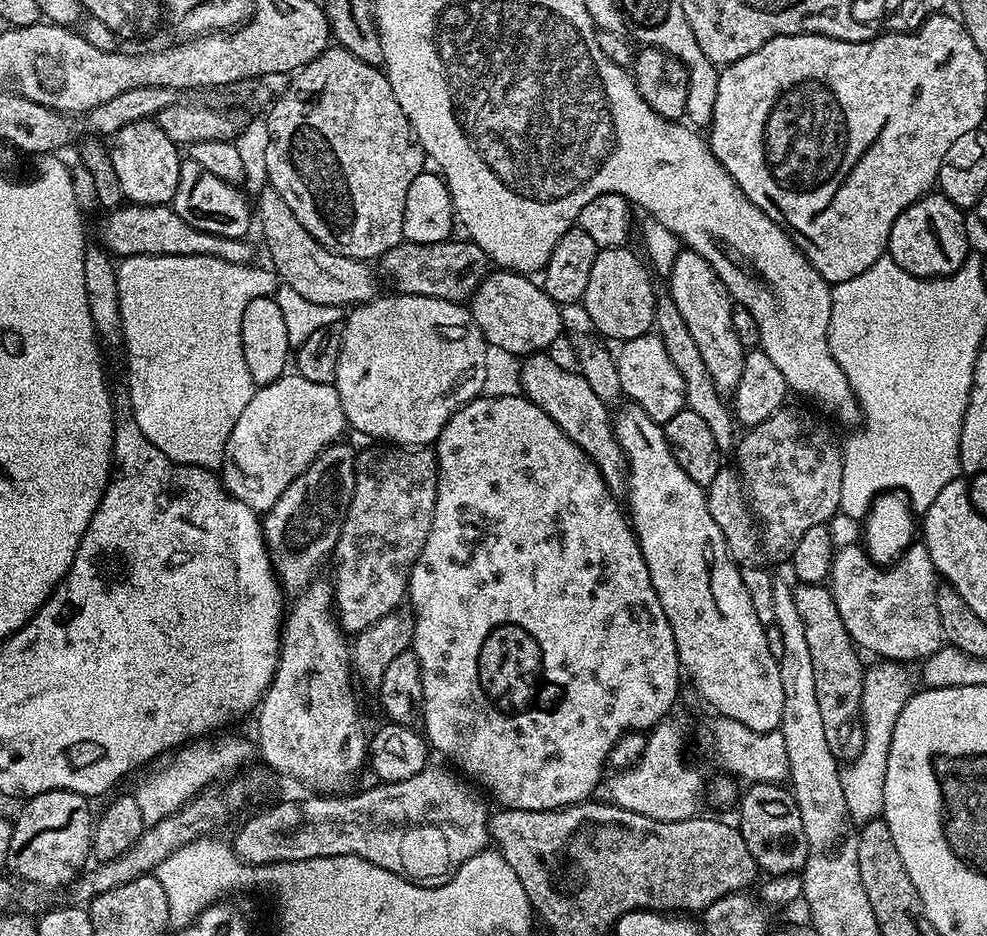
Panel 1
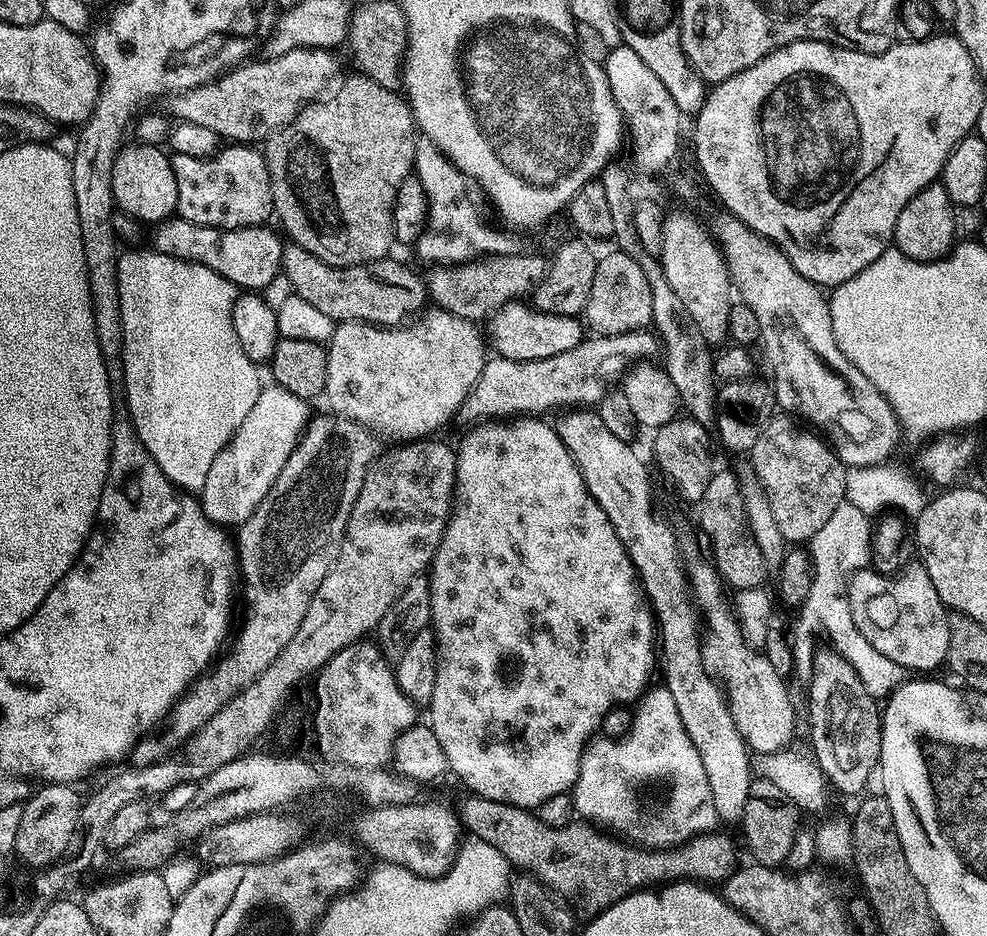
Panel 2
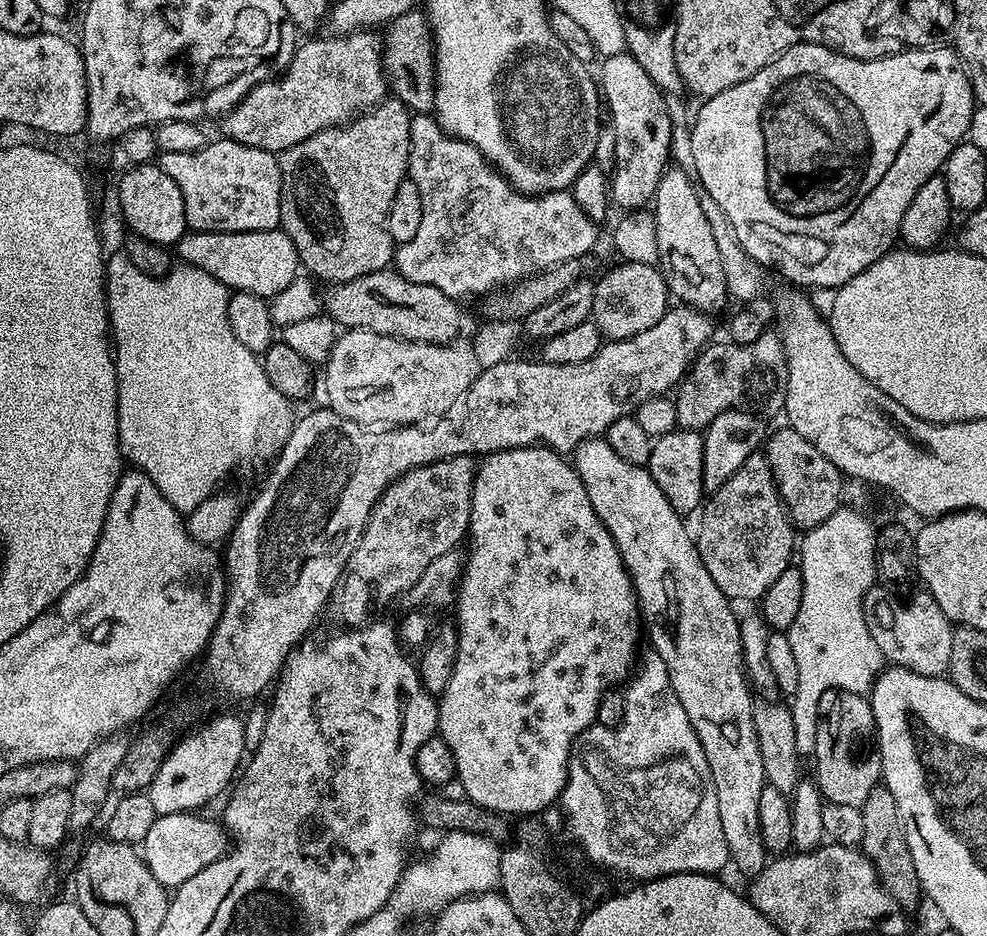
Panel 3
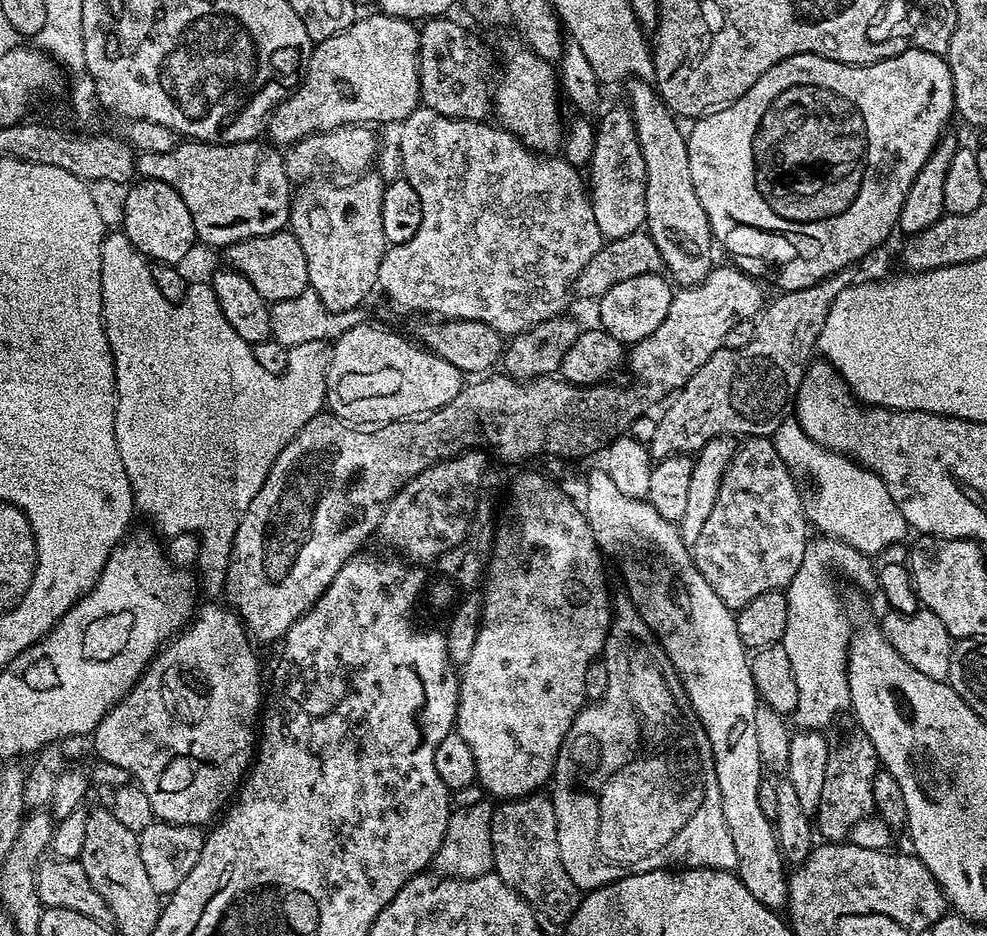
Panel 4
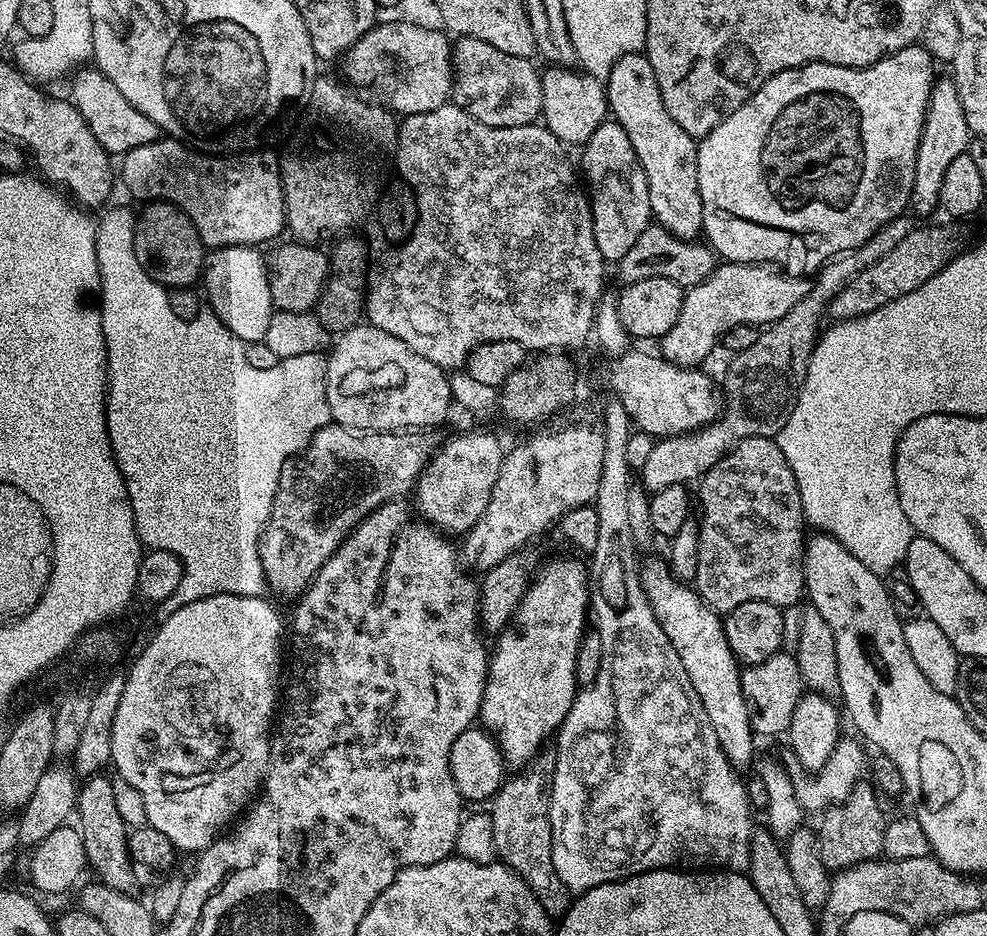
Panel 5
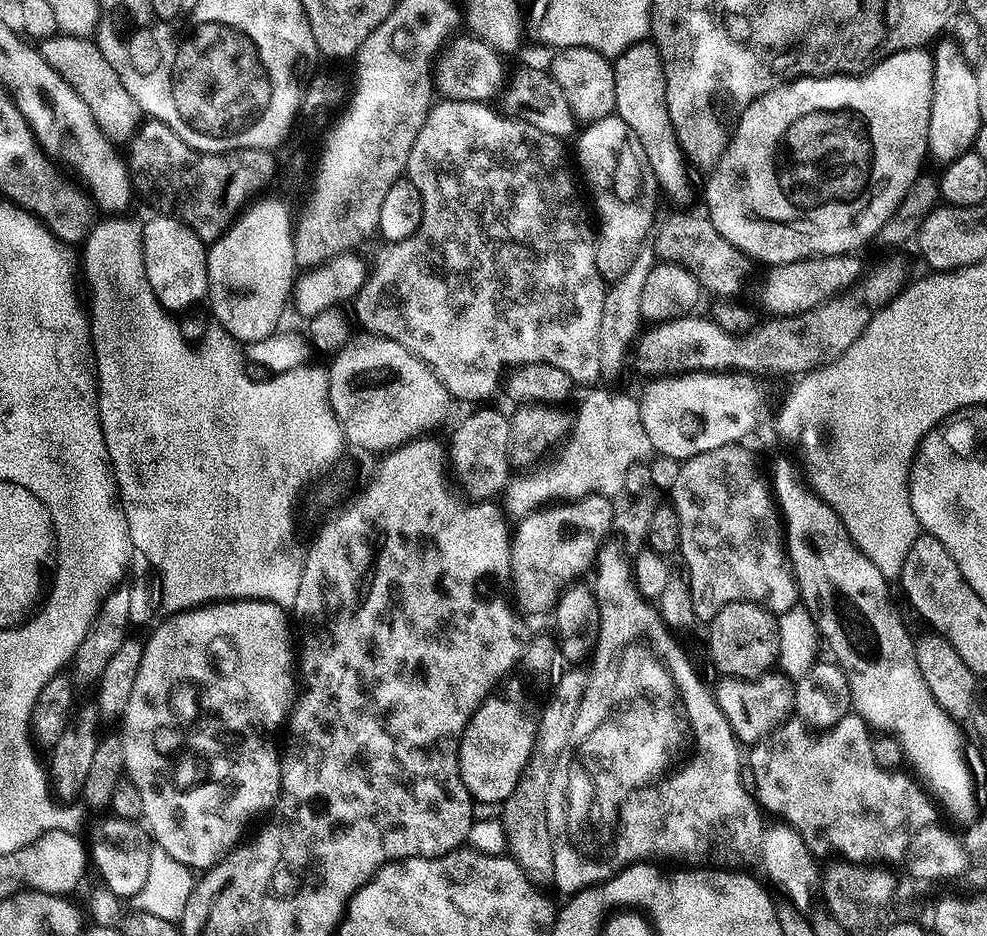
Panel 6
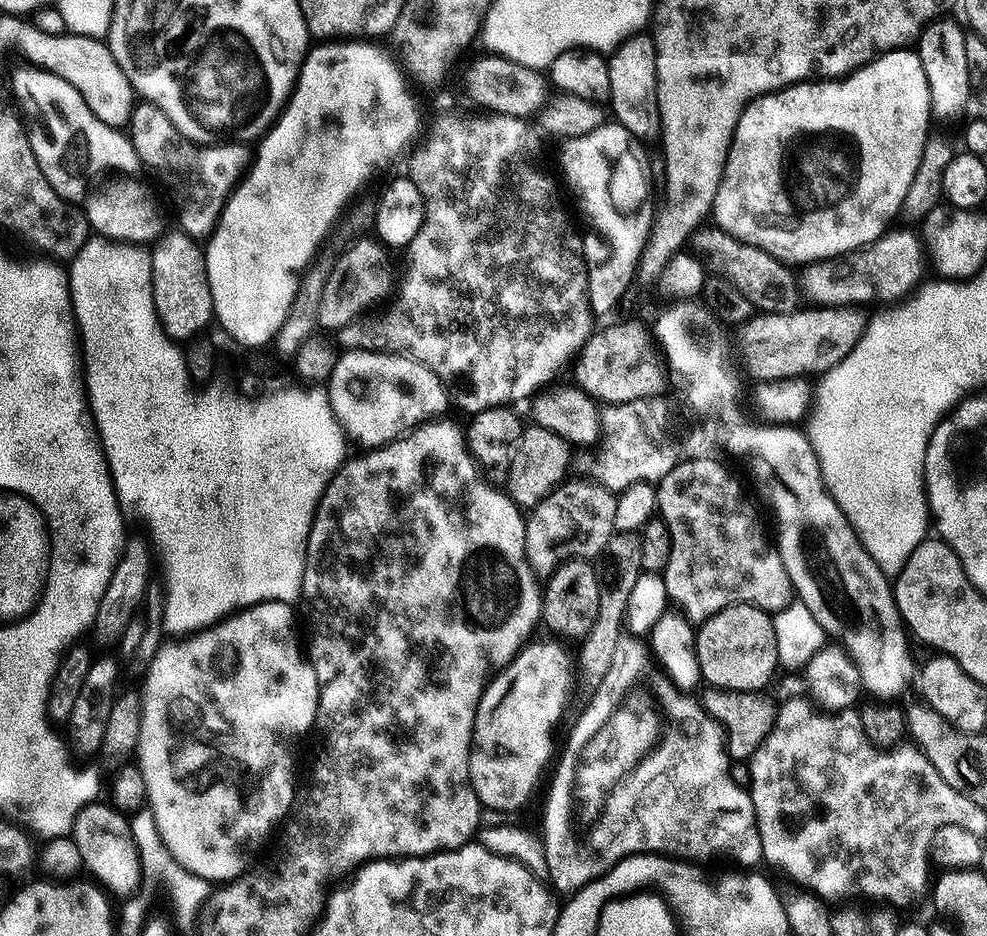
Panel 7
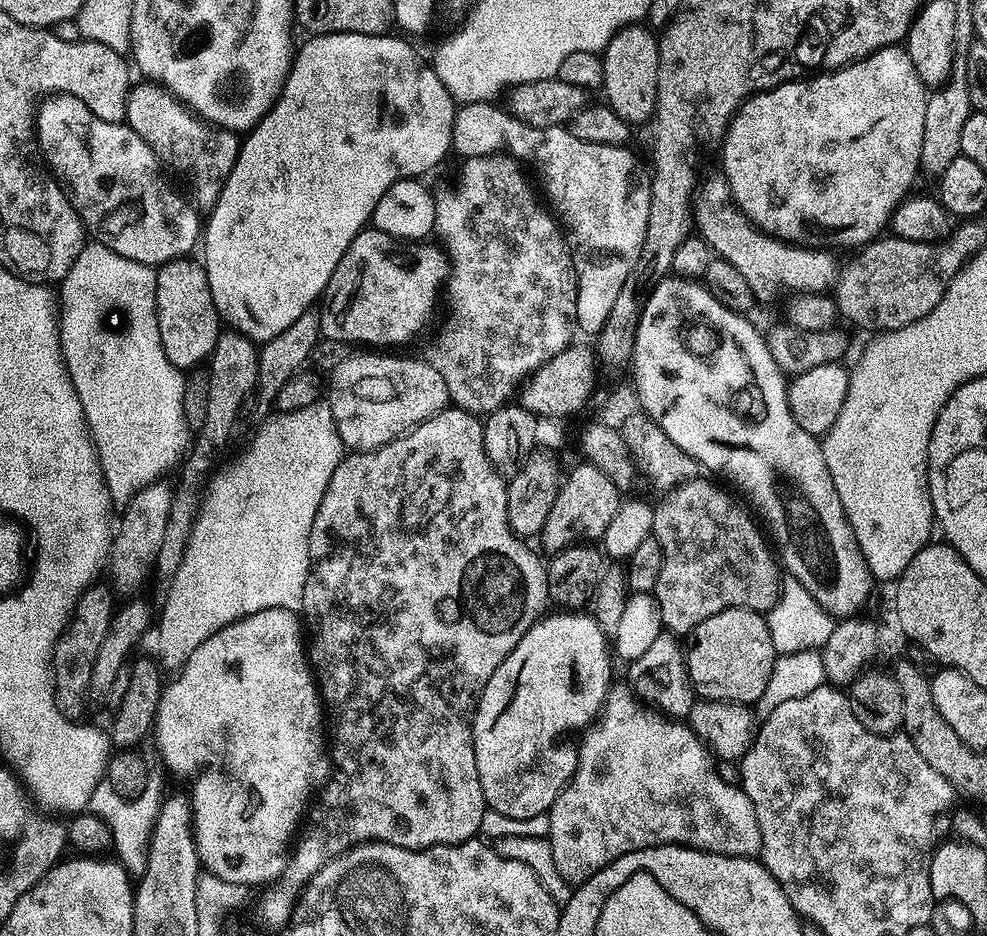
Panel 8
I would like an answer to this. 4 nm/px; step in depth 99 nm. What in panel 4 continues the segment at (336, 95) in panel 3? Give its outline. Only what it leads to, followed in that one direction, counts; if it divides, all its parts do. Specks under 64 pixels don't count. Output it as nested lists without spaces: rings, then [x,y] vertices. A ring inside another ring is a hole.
[[[379,10],[373,12],[373,16],[361,15],[349,28],[319,41],[313,47],[298,87],[266,121],[266,136],[273,145],[297,144],[302,138],[344,128],[347,124],[395,125],[403,122],[415,108],[421,107],[420,34],[417,25],[411,20],[387,16]]]

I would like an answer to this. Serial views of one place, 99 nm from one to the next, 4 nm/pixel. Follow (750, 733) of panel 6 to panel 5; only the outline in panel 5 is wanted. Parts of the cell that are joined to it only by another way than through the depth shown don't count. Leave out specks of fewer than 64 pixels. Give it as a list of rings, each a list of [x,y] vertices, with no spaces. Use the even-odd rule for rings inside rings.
[[[781,650],[766,658],[766,662],[750,664],[740,669],[742,694],[748,703],[748,713],[752,731],[757,737],[780,736],[787,733],[795,707],[806,692],[806,685],[795,655],[791,651]]]

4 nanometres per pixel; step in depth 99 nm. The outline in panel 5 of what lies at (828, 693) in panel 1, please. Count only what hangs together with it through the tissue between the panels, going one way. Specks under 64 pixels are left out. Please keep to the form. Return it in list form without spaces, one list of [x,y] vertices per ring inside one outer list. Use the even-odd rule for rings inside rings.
[[[861,782],[843,803],[823,813],[824,821],[818,827],[820,857],[829,870],[849,868],[861,860],[875,860],[883,853],[886,817],[884,818],[884,812],[880,809],[879,799],[881,797],[875,787]]]

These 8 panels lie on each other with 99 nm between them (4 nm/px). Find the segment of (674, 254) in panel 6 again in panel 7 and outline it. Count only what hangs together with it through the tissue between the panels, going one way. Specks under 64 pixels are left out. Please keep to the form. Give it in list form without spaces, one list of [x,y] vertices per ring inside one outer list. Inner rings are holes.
[[[715,226],[697,228],[692,233],[690,248],[713,277],[725,280],[734,290],[740,290],[742,294],[746,294],[753,309],[765,313],[770,312],[770,306],[772,306],[772,312],[774,312],[776,294],[770,294],[770,298],[768,298],[768,290],[774,292],[776,288],[782,288],[782,312],[797,311],[798,280],[793,269],[784,261],[775,260],[773,256],[766,254],[761,248],[755,248],[741,240],[735,240],[730,234],[726,234]]]

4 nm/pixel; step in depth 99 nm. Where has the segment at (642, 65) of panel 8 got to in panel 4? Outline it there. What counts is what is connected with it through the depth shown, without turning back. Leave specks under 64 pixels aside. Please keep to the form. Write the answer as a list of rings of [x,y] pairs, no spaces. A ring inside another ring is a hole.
[[[635,78],[627,81],[627,107],[636,124],[640,149],[646,162],[646,231],[654,238],[654,246],[664,259],[667,275],[677,285],[701,284],[713,270],[712,227],[694,194],[694,182],[690,182],[690,154],[685,133],[680,132],[677,117],[668,111],[660,99],[660,93],[649,81]]]

